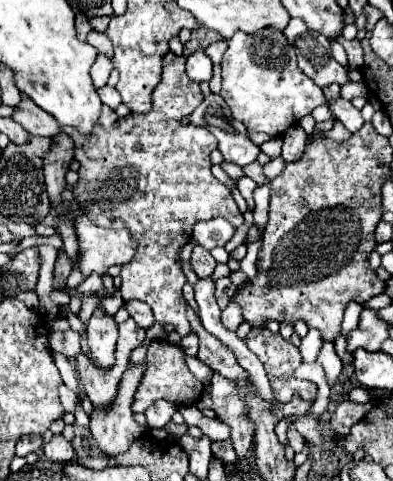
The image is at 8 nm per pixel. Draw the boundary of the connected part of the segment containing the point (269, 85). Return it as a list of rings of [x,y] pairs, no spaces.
[[[262,28],[256,34],[236,32],[228,40],[228,50],[224,52],[222,60],[222,90],[220,96],[232,110],[232,116],[240,120],[252,132],[266,132],[272,136],[280,136],[286,128],[298,124],[306,114],[310,114],[316,106],[326,104],[322,90],[308,78],[296,64],[296,50],[288,44],[286,36],[274,28]]]

